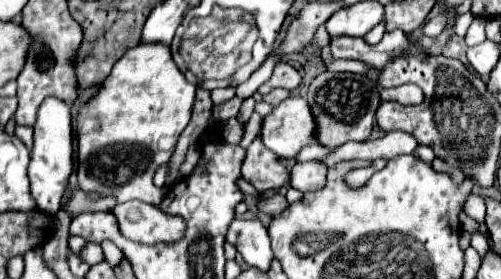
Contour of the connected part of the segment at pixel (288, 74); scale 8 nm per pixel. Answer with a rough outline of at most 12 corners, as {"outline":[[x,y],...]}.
{"outline":[[280,62],[260,94],[266,96],[274,88],[296,90],[302,76],[288,62]]}

